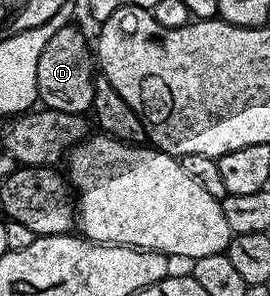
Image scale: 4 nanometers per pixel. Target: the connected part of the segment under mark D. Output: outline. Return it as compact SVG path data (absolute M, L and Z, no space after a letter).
M70 24L59 28L59 32L55 32L51 40L47 40L43 56L39 56L37 96L40 105L46 110L84 115L93 105L95 54L91 49L90 39L88 42L84 32L75 27L76 25Z

